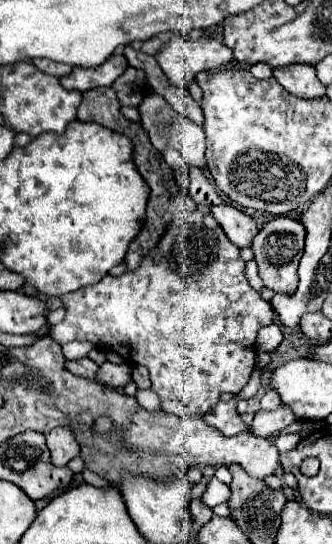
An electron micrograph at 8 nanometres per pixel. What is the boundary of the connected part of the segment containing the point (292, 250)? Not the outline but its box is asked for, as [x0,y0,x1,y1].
[252,216,304,296]

